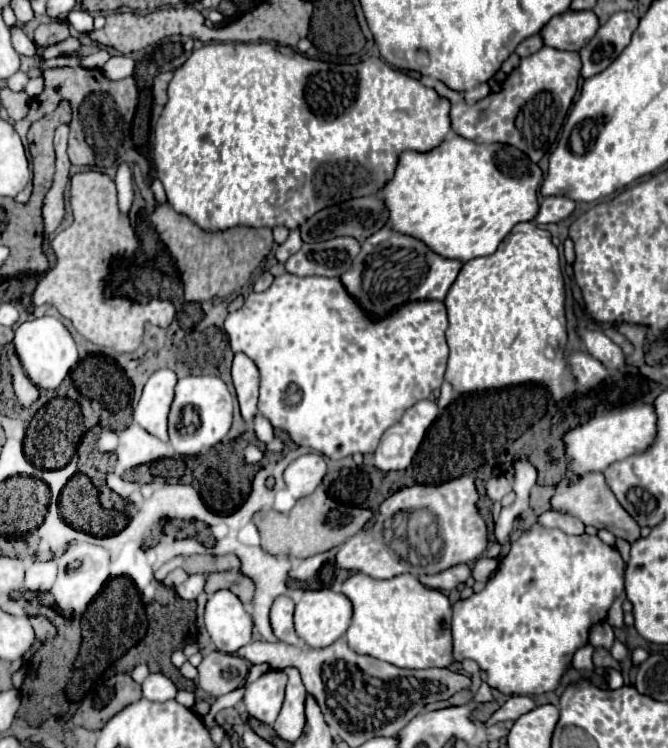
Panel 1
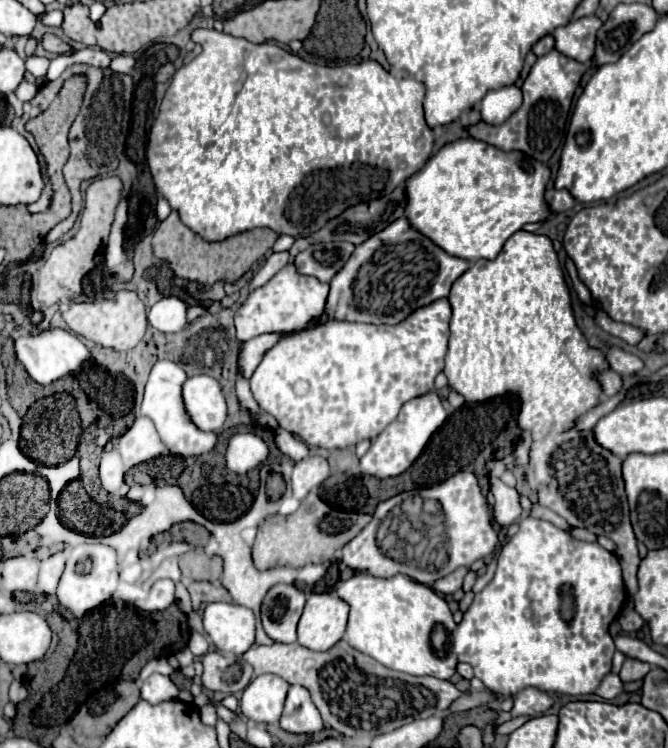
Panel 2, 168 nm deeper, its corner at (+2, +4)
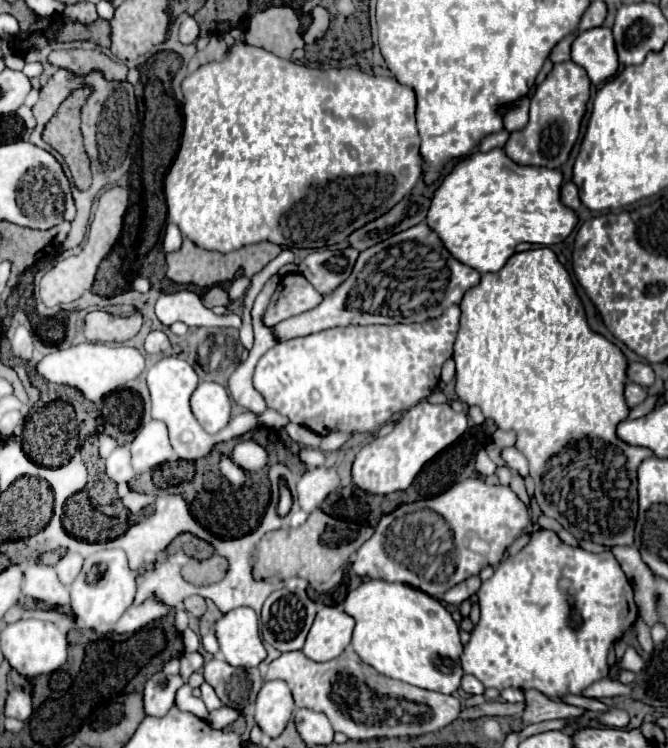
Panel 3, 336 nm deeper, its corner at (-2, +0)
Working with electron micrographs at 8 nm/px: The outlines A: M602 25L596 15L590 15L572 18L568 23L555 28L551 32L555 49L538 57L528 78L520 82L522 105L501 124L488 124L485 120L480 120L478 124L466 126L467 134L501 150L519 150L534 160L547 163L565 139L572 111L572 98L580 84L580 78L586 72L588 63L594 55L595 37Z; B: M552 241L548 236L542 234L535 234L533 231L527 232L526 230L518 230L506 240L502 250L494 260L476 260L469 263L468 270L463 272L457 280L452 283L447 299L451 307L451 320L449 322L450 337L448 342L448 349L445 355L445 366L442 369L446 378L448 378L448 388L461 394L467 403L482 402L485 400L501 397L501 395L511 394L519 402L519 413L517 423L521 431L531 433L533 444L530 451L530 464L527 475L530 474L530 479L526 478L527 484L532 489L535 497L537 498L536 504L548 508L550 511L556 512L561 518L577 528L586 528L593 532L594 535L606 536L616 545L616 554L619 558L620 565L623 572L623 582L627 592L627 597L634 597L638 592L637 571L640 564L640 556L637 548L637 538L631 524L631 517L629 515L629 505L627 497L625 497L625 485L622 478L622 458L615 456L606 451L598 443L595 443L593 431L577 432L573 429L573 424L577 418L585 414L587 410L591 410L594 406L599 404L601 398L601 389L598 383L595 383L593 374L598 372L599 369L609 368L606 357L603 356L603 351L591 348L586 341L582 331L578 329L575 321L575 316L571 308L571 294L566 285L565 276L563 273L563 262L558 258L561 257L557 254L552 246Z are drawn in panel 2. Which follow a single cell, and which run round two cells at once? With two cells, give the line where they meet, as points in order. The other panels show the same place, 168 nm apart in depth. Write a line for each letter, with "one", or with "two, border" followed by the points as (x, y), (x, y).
A: two, border (554, 49), (571, 57), (587, 64)
B: one

